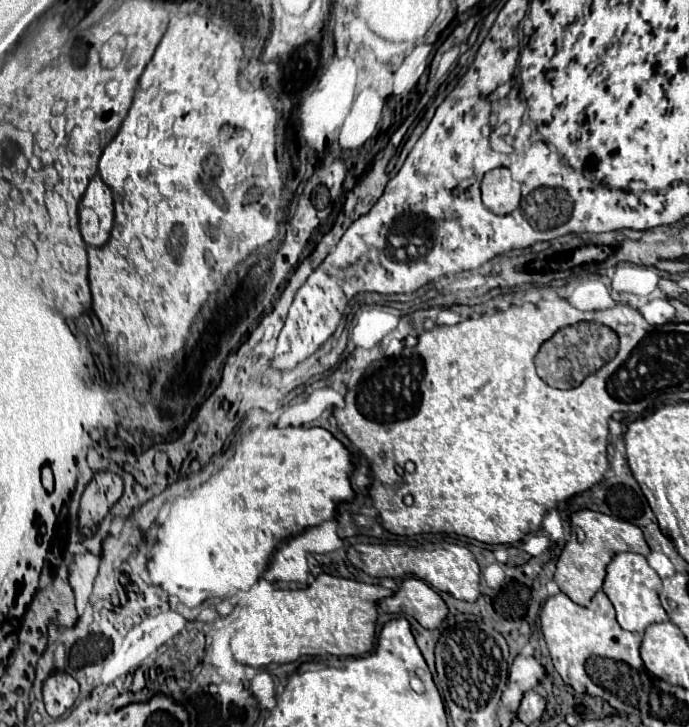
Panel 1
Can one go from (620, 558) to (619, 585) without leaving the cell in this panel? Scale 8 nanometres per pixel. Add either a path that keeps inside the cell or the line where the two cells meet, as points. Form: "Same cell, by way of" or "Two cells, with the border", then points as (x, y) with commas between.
Same cell, by way of (616, 582)

